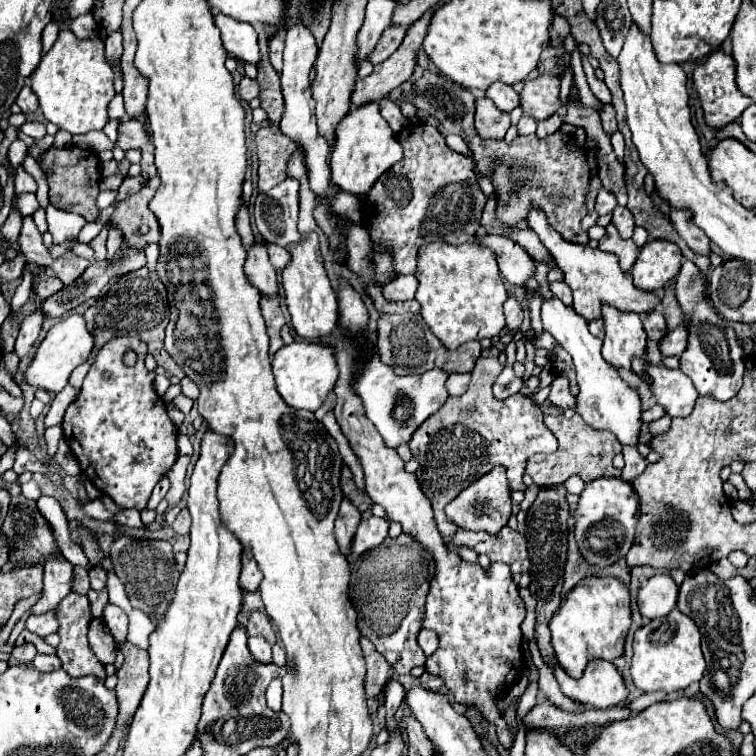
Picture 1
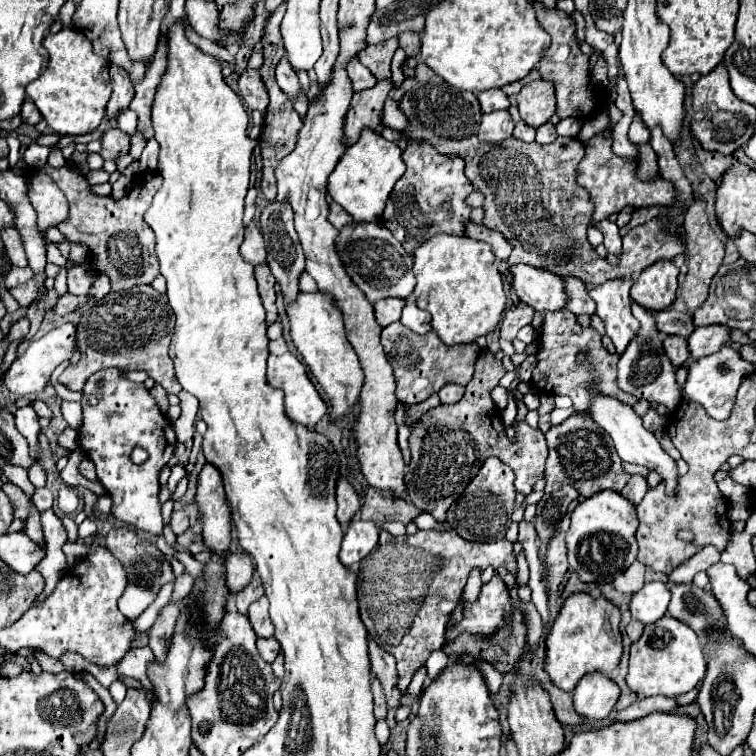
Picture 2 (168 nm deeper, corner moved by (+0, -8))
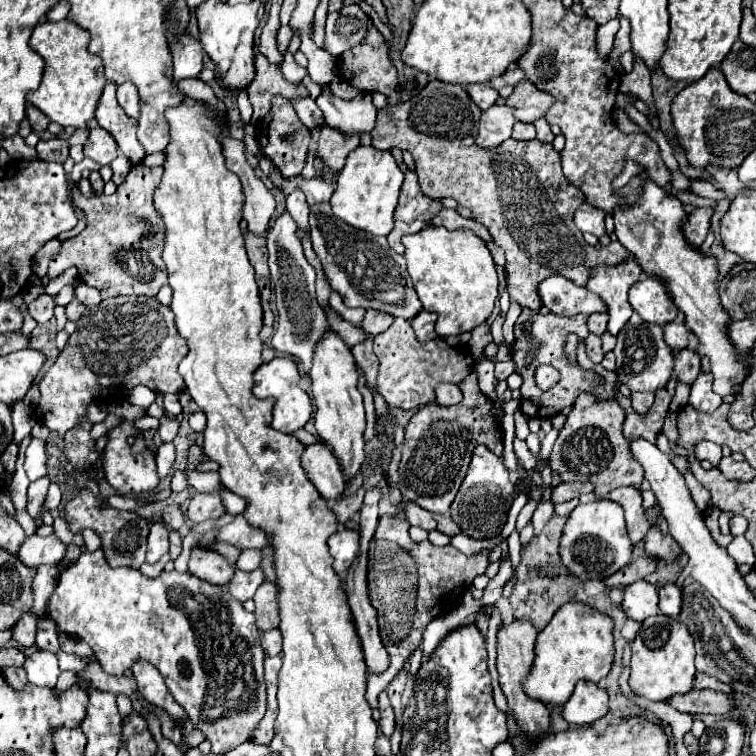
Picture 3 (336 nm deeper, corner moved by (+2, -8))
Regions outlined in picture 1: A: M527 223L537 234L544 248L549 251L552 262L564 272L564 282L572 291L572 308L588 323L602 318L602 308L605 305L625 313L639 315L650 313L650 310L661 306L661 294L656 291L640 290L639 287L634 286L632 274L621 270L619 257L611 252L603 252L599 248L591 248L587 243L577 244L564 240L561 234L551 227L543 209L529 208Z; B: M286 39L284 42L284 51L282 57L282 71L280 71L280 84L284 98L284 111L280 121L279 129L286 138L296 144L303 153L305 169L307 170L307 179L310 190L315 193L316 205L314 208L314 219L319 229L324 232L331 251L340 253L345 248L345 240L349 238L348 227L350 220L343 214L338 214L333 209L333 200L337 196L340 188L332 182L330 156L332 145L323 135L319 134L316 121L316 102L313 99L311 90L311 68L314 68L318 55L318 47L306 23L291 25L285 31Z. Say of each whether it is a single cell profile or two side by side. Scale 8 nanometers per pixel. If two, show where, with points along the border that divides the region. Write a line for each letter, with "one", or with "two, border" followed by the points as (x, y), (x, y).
A: one
B: one

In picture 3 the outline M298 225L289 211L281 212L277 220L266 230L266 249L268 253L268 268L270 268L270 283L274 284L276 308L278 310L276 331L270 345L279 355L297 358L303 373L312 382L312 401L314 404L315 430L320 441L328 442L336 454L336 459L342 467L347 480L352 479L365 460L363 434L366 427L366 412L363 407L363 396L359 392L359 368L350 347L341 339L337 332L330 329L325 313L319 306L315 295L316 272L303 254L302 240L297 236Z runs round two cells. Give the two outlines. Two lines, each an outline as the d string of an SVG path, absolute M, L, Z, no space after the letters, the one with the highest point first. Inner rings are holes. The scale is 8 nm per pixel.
M285 210L266 230L270 283L275 286L274 302L279 312L270 345L279 355L297 358L302 372L307 374L312 363L314 343L320 339L322 331L329 330L330 327L315 295L316 272L303 254L302 240L297 236L297 229L296 220Z
M329 329L314 343L314 352L307 375L312 382L315 430L320 441L328 442L336 454L347 480L352 479L365 460L363 434L366 427L366 412L363 396L359 392L359 368L350 347L337 332Z

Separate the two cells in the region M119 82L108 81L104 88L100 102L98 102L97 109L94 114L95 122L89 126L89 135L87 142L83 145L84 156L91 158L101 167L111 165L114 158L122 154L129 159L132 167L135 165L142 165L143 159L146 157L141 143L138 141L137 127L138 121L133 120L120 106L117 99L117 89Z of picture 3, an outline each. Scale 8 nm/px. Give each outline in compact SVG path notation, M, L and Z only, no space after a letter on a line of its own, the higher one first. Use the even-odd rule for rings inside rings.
M108 81L94 114L94 124L107 130L119 147L122 155L129 159L132 167L142 165L146 157L141 143L138 141L138 121L133 120L120 106L117 99L119 82Z
M93 124L89 128L89 138L83 145L84 156L91 158L101 167L111 165L114 158L121 154L115 138L99 125Z

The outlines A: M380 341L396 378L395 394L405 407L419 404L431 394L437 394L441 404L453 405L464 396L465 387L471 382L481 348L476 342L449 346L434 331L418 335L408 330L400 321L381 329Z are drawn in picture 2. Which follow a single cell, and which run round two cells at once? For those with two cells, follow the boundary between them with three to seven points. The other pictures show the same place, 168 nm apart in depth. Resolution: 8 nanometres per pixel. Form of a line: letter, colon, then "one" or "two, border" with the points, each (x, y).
A: two, border (464, 387), (458, 383), (447, 383), (436, 393)

